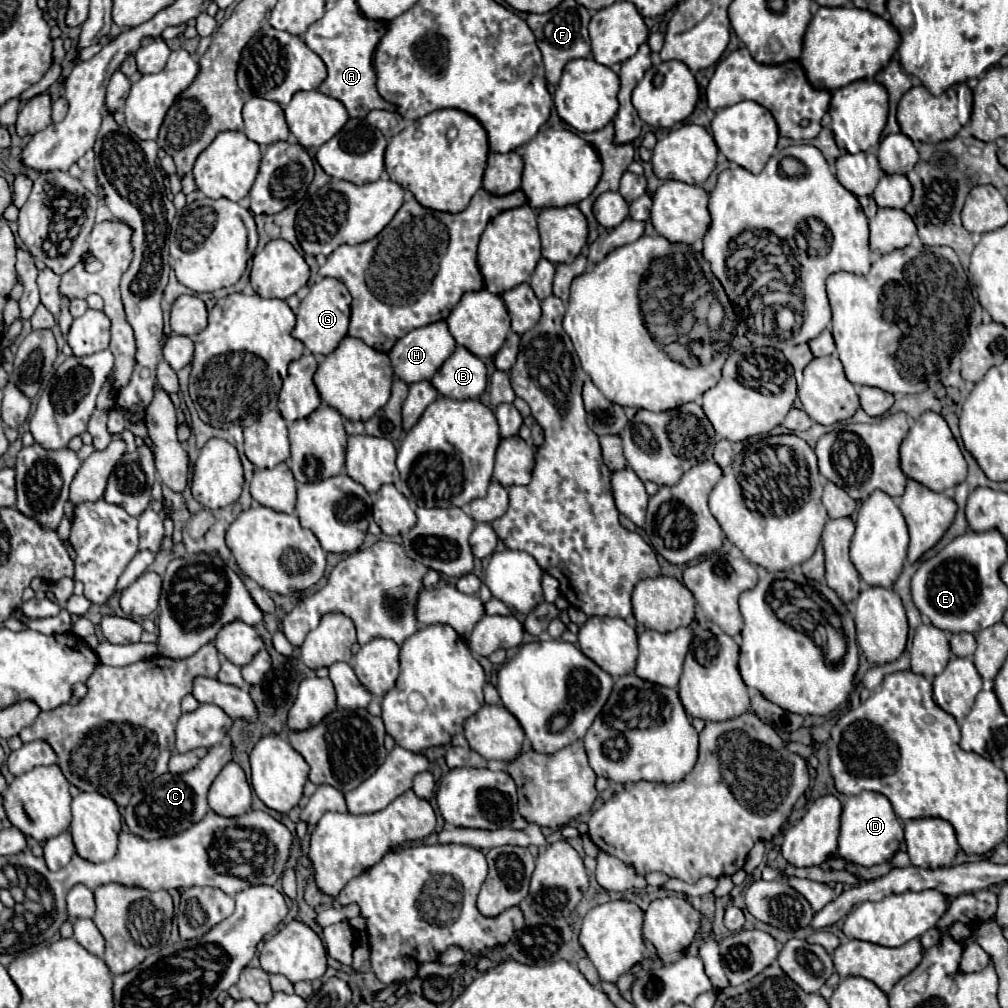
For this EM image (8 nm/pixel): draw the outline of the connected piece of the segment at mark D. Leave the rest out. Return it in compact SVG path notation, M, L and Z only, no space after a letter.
M862 792L856 796L848 796L848 800L842 804L838 852L844 860L850 860L850 862L856 862L862 866L884 864L886 860L890 860L896 854L902 840L904 840L902 826L892 810L890 800L884 794Z

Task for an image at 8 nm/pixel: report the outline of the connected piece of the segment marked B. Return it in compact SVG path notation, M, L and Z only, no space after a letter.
M458 346L454 354L442 364L442 370L434 374L432 386L452 400L478 398L488 384L488 372L480 358Z

